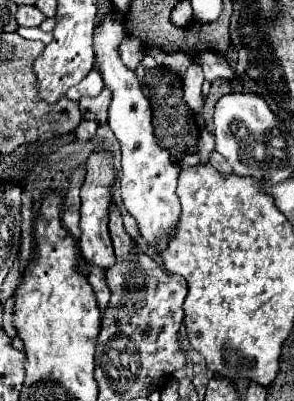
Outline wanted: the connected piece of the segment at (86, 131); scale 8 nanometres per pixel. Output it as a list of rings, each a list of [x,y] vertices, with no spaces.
[[[83,120],[79,124],[79,140],[91,140],[95,136],[95,130],[97,130],[97,122],[95,120]]]

